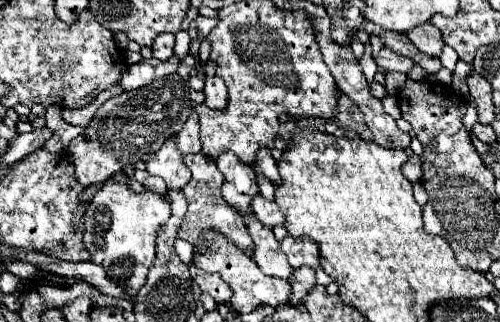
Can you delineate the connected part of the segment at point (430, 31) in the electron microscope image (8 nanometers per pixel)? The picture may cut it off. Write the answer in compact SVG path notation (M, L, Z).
M427 22L427 26L417 26L415 30L407 32L407 38L427 56L437 58L445 46L443 36L439 32L439 28L435 28L431 22Z

